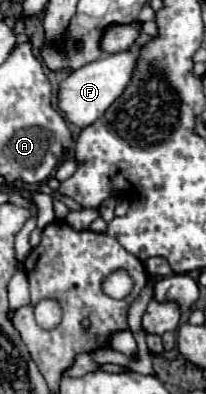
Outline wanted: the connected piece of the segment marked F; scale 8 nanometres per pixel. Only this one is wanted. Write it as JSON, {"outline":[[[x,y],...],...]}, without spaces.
{"outline":[[[118,52],[118,54],[104,56],[100,60],[94,60],[86,66],[82,66],[80,70],[64,76],[60,80],[60,88],[58,88],[60,112],[64,112],[64,116],[78,128],[90,126],[118,98],[118,92],[122,92],[122,88],[126,88],[126,84],[130,82],[132,70],[134,70],[134,54]]]}

